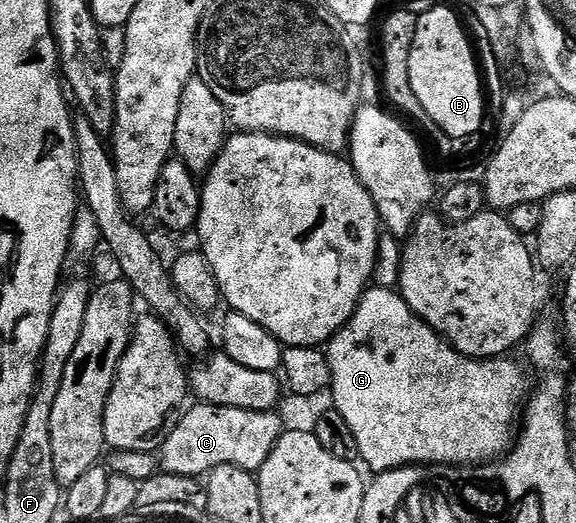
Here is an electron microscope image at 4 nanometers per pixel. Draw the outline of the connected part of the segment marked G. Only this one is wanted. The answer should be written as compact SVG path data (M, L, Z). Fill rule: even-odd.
M369 287L358 302L354 314L346 322L346 326L342 326L342 330L338 330L335 336L328 341L326 355L332 371L330 397L332 396L333 402L336 403L333 404L335 411L340 412L342 418L346 418L346 426L350 426L350 431L354 433L354 442L359 459L364 459L373 468L373 473L392 474L395 468L404 468L407 464L409 466L417 464L475 466L495 461L497 458L503 457L513 447L518 413L521 411L526 400L526 393L529 391L528 380L524 377L523 370L514 361L508 360L512 358L477 358L475 356L464 356L461 352L457 352L444 336L436 332L422 317L416 315L415 310L404 301L404 297L400 295L399 291L391 288Z

